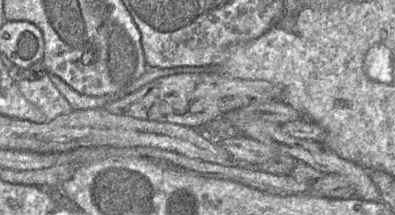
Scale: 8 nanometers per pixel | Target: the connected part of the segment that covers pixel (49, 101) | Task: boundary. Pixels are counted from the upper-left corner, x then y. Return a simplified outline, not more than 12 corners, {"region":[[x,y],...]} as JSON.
{"region":[[48,75],[17,83],[49,121],[72,110]]}

